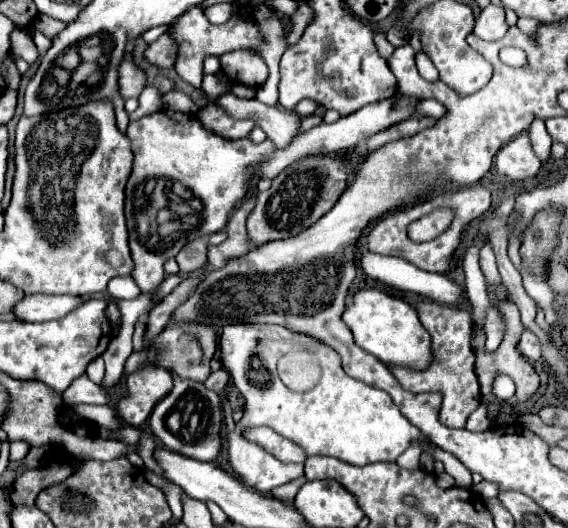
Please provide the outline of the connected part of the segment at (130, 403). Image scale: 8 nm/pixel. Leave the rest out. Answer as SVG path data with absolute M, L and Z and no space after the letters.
M142 366L128 376L128 396L124 396L116 410L122 422L142 426L156 402L160 402L172 390L172 378L164 368Z

